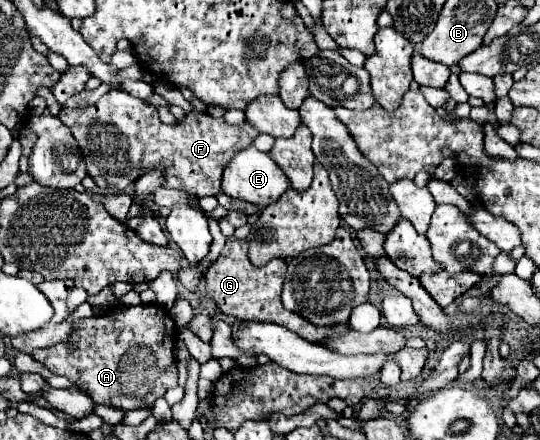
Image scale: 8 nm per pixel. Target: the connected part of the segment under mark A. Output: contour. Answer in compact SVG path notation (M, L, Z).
M159 305L115 307L105 315L75 319L69 341L77 343L73 353L69 353L67 343L57 343L33 351L33 359L53 375L63 375L79 385L97 403L123 407L125 411L151 407L157 397L177 385L177 361L173 355L177 329L173 317Z

